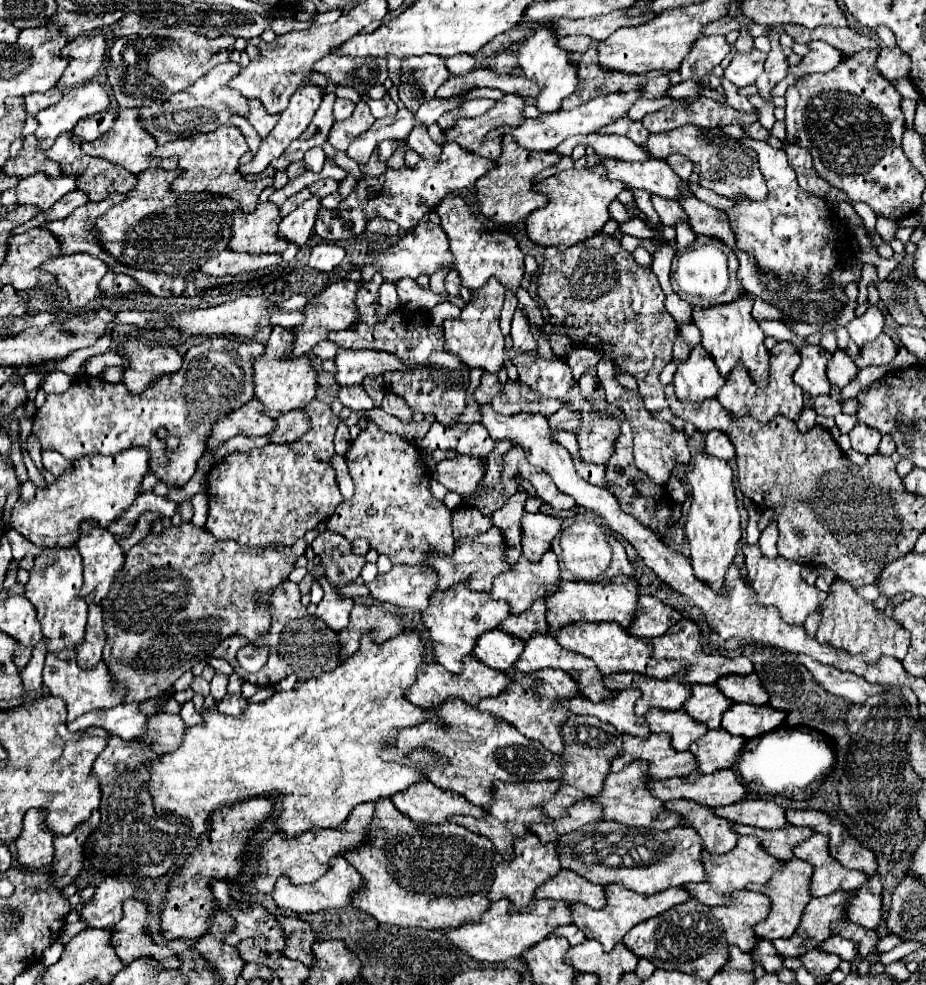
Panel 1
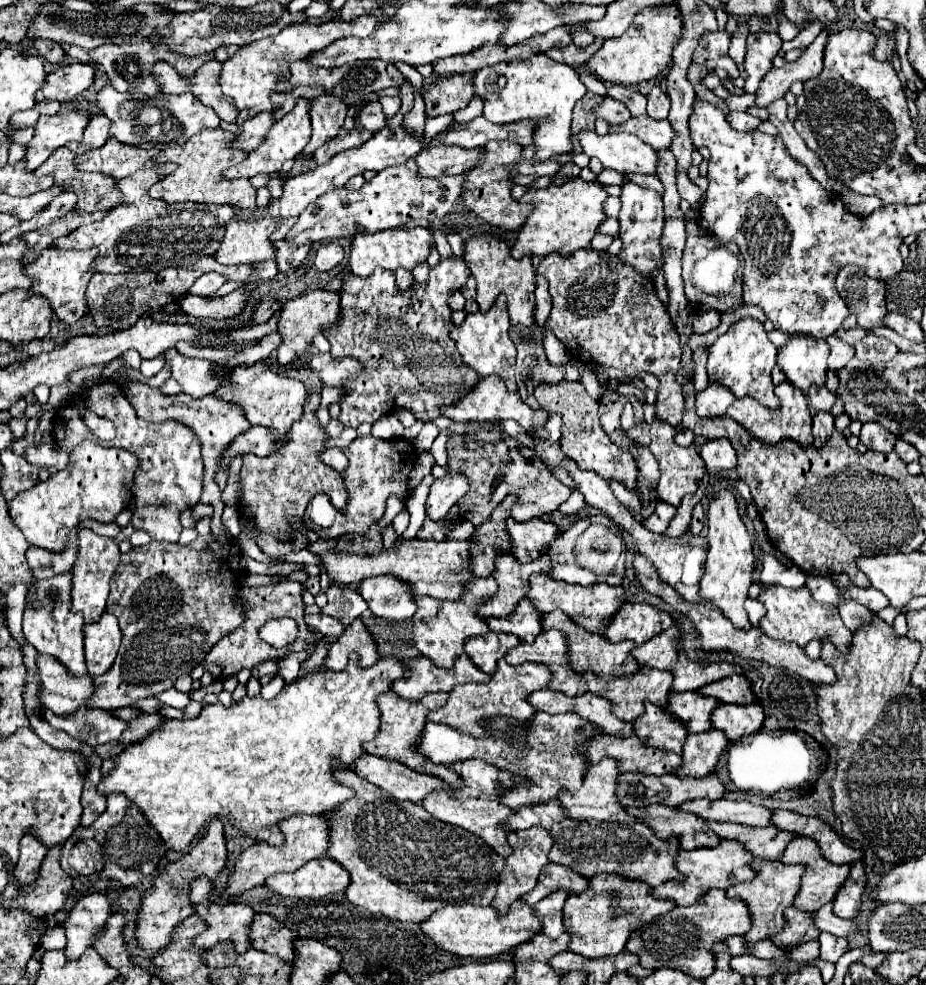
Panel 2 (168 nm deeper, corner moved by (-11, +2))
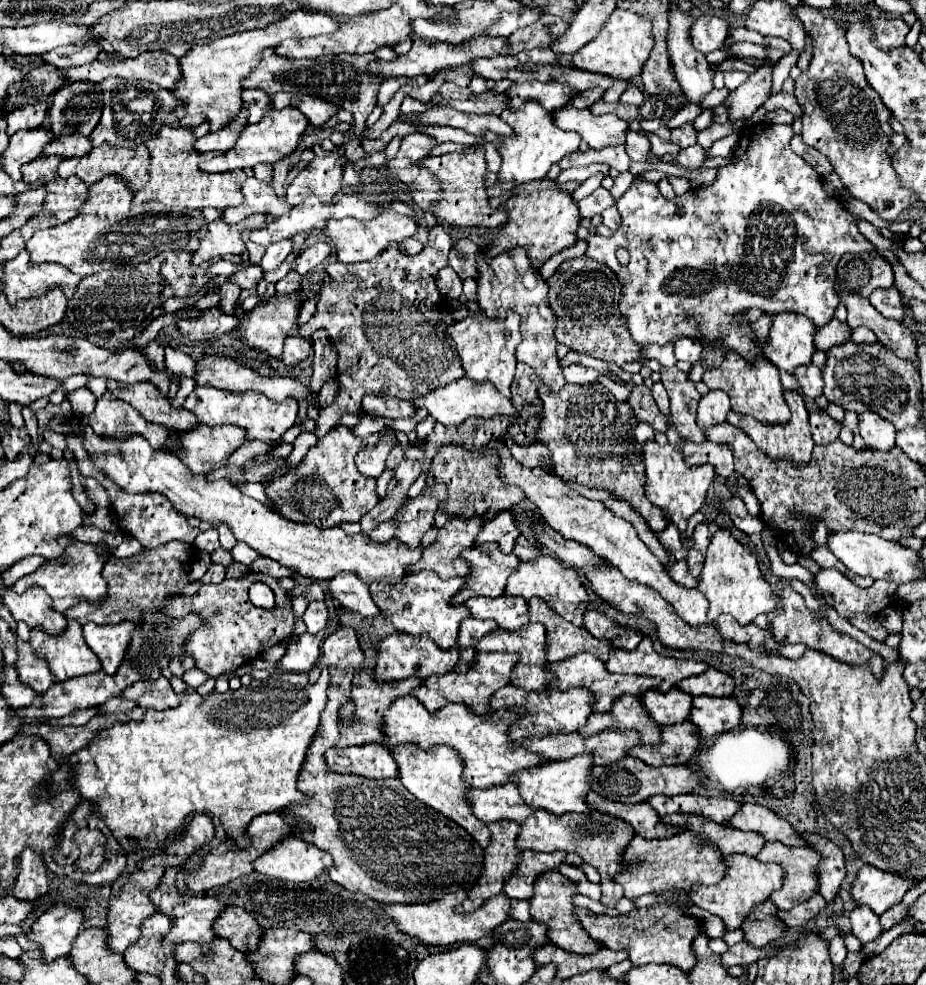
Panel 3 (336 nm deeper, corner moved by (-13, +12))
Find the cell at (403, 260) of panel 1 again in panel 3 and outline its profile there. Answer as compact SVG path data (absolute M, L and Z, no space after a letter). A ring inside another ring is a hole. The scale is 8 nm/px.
M386 210L378 214L374 220L360 222L354 218L342 218L342 220L328 220L324 226L324 234L334 242L334 254L344 264L354 264L362 260L370 260L376 256L376 252L382 252L392 240L402 242L404 238L412 236L416 232L416 222L410 216L400 216L394 210Z

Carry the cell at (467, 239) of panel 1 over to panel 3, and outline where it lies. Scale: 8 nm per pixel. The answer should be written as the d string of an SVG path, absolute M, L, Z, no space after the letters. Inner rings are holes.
M514 248L496 256L496 260L486 262L484 256L478 258L480 278L478 278L478 304L484 314L492 320L504 318L508 310L516 312L522 318L522 346L516 348L518 362L528 364L536 376L554 392L560 392L566 384L558 356L556 356L556 318L548 302L548 284L539 275L528 260L525 248Z

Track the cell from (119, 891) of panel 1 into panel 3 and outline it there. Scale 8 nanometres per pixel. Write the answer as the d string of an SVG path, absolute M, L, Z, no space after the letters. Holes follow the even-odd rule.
M56 904L32 924L26 938L40 946L42 960L54 960L68 954L82 922L84 916L80 910L72 910L66 904Z

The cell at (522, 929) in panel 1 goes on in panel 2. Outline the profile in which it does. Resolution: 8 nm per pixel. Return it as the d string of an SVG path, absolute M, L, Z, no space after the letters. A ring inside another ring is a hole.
M524 900L514 902L510 906L510 912L506 916L498 914L494 906L474 906L474 904L458 904L458 906L444 906L442 910L436 910L432 918L420 924L420 928L444 950L458 954L458 956L470 956L478 960L492 960L504 952L512 952L516 946L532 940L536 934L542 932L542 920L538 912L528 906Z

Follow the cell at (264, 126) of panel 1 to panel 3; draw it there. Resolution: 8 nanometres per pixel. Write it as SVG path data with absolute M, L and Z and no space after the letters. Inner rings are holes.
M242 112L222 130L214 134L206 134L204 138L196 140L196 150L198 152L226 152L226 148L232 148L232 144L236 144L236 136L242 132L244 126L246 126L246 116Z

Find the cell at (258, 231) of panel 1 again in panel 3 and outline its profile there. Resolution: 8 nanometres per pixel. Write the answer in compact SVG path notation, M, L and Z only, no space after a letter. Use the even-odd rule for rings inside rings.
M214 220L208 224L208 234L202 238L200 248L192 254L192 264L210 262L214 258L222 258L226 254L242 254L246 250L242 242L242 224L226 224L222 220Z

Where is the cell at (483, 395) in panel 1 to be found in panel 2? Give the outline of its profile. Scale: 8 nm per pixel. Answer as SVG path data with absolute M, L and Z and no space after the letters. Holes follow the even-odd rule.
M486 376L486 378L480 378L476 388L464 398L464 400L458 400L456 404L452 406L446 406L442 408L442 414L452 418L454 422L468 422L468 420L476 420L476 422L492 422L492 420L516 420L524 430L530 430L530 428L542 428L548 420L548 412L544 408L530 408L526 402L522 402L520 394L518 392L508 392L506 386L504 386L504 380L498 378L498 376Z

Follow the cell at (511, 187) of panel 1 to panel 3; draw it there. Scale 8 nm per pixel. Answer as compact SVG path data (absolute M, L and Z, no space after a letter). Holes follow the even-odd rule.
M480 144L472 146L468 154L464 152L452 152L442 156L426 156L418 162L420 168L430 170L436 180L440 180L442 186L442 198L434 206L436 222L442 226L486 226L486 228L498 228L504 224L504 208L492 208L488 206L488 194L484 186L484 172L486 172L486 160L484 160L484 148Z

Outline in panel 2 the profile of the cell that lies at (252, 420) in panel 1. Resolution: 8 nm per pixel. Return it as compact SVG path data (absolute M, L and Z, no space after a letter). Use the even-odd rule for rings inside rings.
M140 382L128 384L124 388L124 394L126 394L126 398L130 398L130 404L136 408L138 416L150 418L152 422L164 422L166 418L178 418L178 422L186 422L186 426L190 426L198 434L198 438L202 442L202 458L204 458L204 488L202 488L200 502L214 506L211 528L213 540L228 542L228 532L222 523L224 504L220 500L220 488L214 482L214 476L220 470L222 456L224 456L226 448L230 446L230 442L250 428L250 422L246 420L244 410L238 404L224 402L222 398L218 398L214 394L208 394L204 398L190 398L190 394L184 394L184 392L176 394L176 396L162 396L160 390L140 384Z

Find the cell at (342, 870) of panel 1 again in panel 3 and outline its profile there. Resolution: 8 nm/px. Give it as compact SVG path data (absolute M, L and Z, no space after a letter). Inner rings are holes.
M288 836L276 842L268 852L252 862L256 872L288 882L314 880L316 876L324 874L324 868L330 864L332 856L328 856L328 852L296 836Z

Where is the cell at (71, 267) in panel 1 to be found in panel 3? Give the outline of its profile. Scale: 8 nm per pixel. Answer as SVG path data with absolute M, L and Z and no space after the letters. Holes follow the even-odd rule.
M26 250L4 262L2 272L2 292L12 306L24 298L44 296L52 286L58 286L66 298L72 298L80 280L80 276L68 272L68 268L60 264L28 264Z

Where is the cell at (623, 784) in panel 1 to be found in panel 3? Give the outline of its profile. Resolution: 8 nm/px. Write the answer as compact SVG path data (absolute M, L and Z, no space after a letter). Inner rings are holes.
M588 754L572 756L572 760L552 760L546 764L524 768L510 776L510 782L514 782L520 790L522 800L532 810L546 810L554 816L562 816L566 812L590 812L588 804L584 804L584 794L590 792L588 776L592 772L592 758Z

